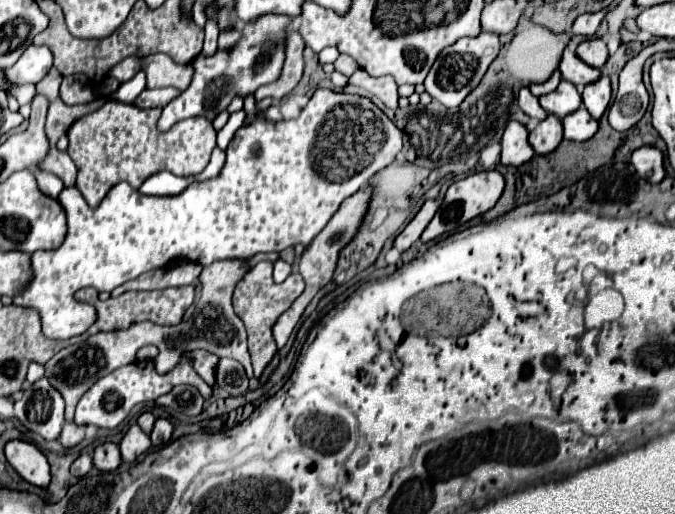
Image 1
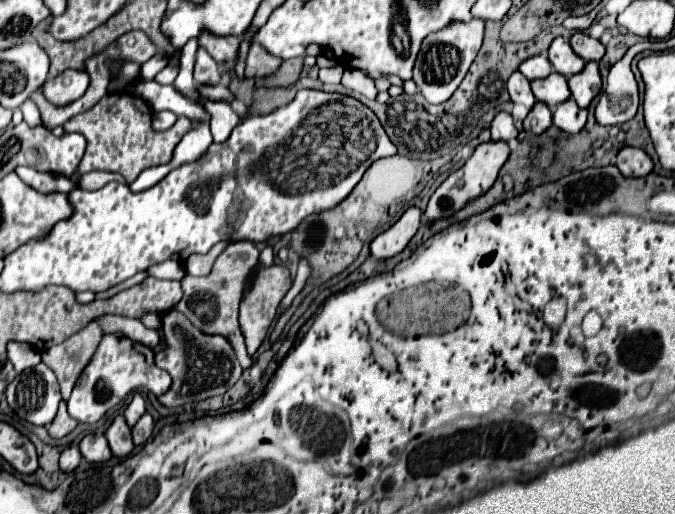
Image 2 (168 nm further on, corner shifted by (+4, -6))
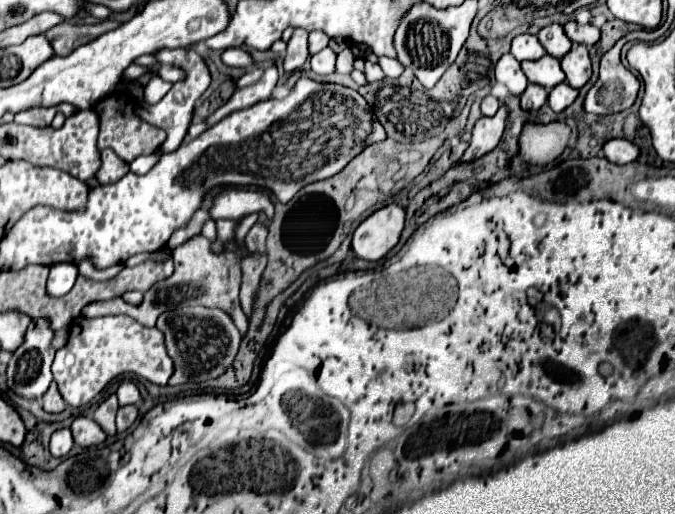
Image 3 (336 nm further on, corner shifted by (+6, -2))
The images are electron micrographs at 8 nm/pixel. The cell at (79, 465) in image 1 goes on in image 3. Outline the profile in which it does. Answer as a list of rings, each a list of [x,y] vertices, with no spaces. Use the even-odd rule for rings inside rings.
[[[61,428],[57,432],[53,432],[51,436],[51,454],[57,456],[57,458],[63,458],[69,454],[69,450],[73,448],[73,436],[71,436],[71,430],[69,428]]]

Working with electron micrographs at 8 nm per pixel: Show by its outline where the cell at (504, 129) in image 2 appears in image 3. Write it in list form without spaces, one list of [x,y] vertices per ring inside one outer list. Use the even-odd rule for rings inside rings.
[[[485,96],[483,100],[481,100],[481,112],[485,114],[485,116],[493,116],[495,112],[497,112],[497,108],[499,108],[499,100],[495,98],[495,96]]]

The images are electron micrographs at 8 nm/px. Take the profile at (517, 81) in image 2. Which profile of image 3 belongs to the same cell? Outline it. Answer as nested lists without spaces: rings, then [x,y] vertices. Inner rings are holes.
[[[507,52],[503,54],[497,64],[495,64],[495,78],[499,84],[507,86],[511,94],[515,96],[521,96],[523,90],[527,88],[527,78],[523,76],[523,70],[519,68],[519,62]]]

